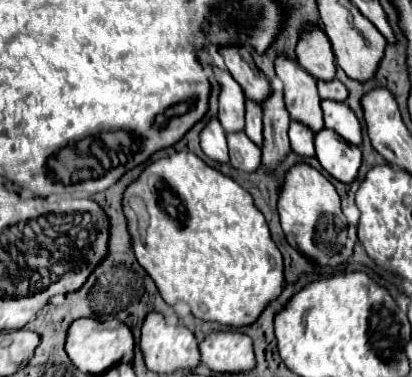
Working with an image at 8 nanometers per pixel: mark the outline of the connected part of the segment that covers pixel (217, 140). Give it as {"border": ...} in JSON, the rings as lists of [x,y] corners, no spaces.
{"border":[[[213,117],[209,119],[209,123],[201,129],[199,133],[201,139],[201,149],[207,157],[219,161],[219,163],[227,163],[229,161],[229,149],[227,149],[227,139],[225,139],[225,131],[221,127],[221,123]]]}

